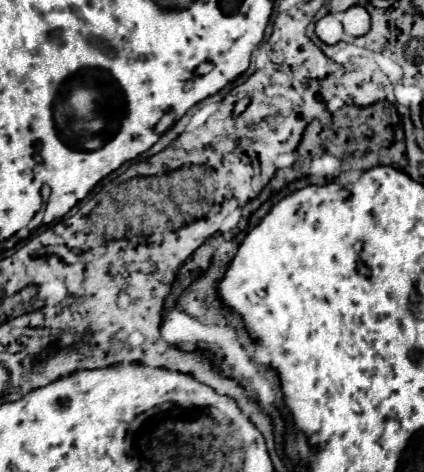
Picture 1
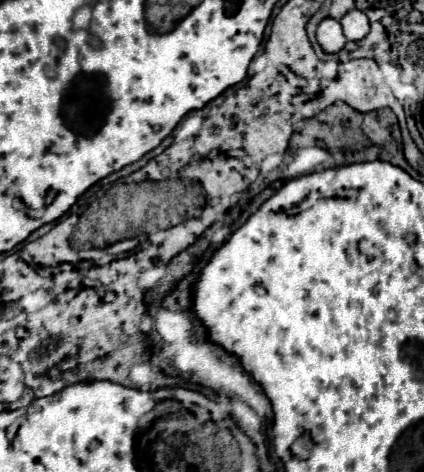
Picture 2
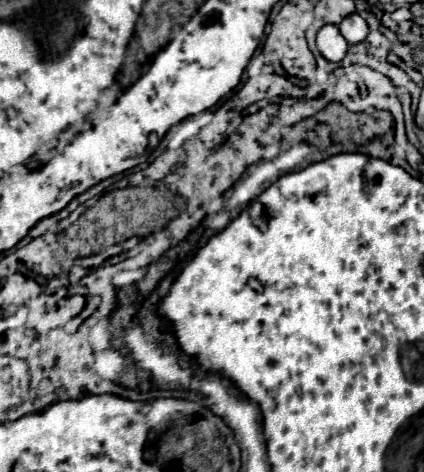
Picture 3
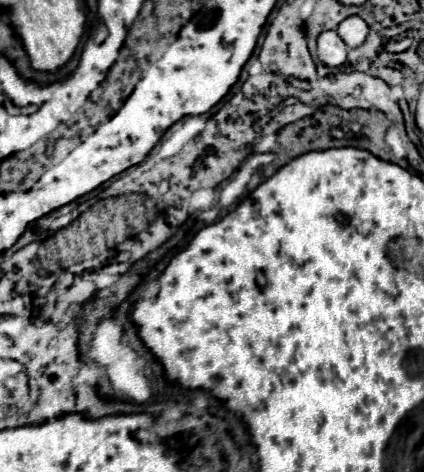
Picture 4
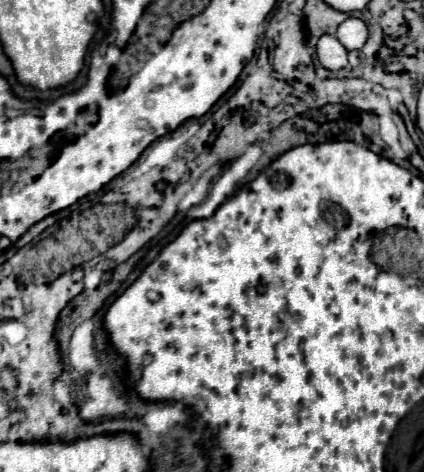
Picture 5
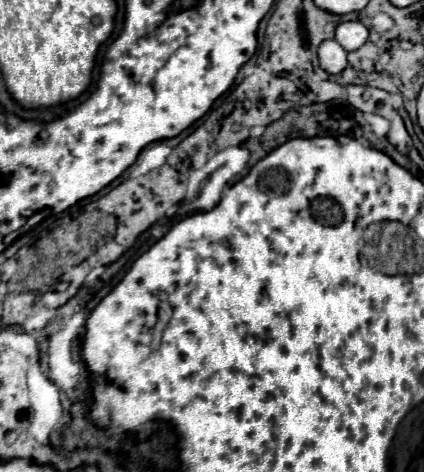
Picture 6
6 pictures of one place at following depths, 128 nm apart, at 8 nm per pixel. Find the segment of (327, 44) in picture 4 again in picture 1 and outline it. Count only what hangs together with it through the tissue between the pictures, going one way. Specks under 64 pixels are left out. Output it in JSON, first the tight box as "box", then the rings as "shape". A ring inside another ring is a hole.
{"box":[316,14,348,44],"shape":[[[326,14],[322,20],[316,22],[316,36],[324,44],[338,44],[342,40],[348,40],[338,16],[334,16],[334,14]]]}

